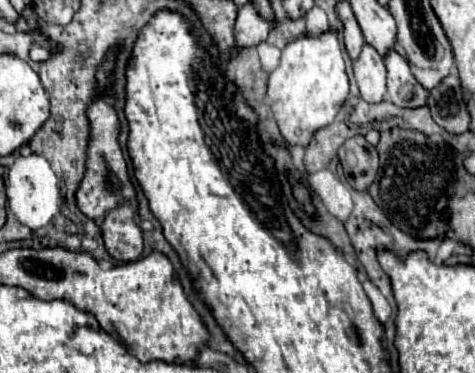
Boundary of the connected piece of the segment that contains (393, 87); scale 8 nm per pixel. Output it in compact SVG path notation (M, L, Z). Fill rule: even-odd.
M390 51L384 63L388 69L388 99L398 107L424 107L428 91L414 79L406 59L402 59L396 51Z

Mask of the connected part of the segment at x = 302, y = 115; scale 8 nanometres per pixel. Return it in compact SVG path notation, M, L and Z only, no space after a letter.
M334 29L322 35L302 35L292 39L284 51L280 65L270 73L268 99L274 119L282 137L288 143L306 147L314 131L330 125L348 97L348 75L344 69L344 57Z

